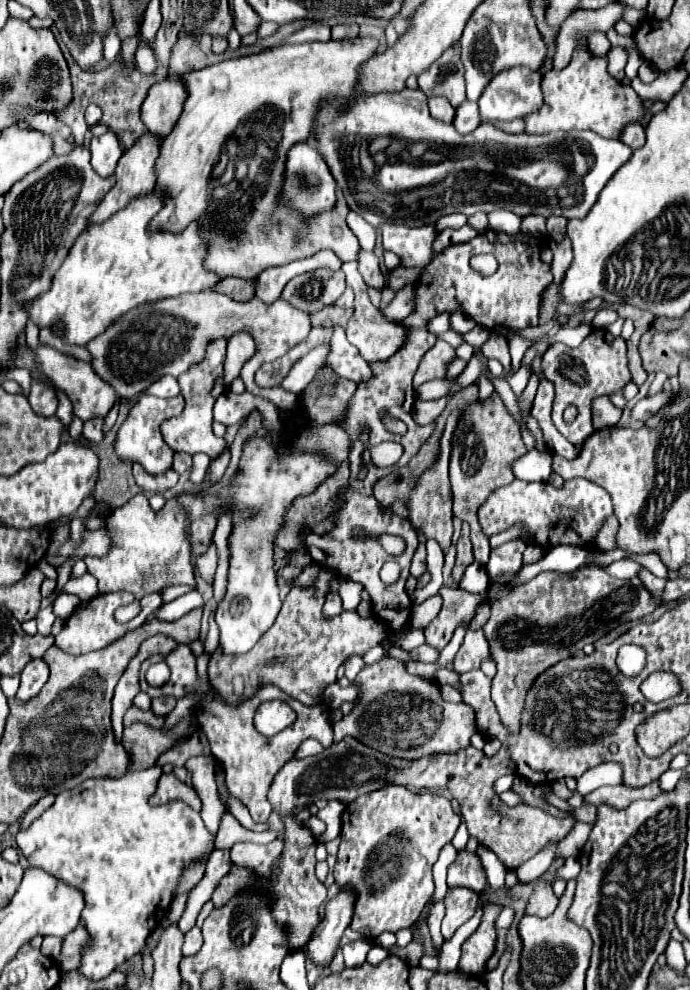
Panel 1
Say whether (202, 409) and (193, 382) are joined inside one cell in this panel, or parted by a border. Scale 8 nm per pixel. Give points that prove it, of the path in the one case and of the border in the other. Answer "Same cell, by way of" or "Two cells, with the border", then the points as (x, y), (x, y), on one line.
Same cell, by way of (203, 395)

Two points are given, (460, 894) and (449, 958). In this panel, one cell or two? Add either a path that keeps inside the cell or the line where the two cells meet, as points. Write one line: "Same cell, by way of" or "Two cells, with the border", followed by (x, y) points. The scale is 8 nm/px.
Two cells, with the border (445, 941), (450, 941), (454, 933), (464, 923), (467, 923), (474, 917), (477, 913), (482, 894)

